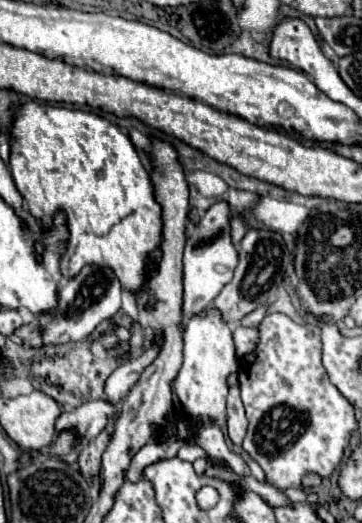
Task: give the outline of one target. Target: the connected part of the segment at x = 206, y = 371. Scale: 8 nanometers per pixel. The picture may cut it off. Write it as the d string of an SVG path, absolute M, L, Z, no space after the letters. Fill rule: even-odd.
M215 308L205 310L205 314L197 314L187 322L183 332L183 366L173 380L173 390L183 406L183 412L189 416L189 428L193 432L193 444L201 446L214 458L224 460L239 476L250 475L250 468L243 458L229 450L225 444L225 396L229 390L227 378L237 372L237 356L231 338L231 328L221 320Z

